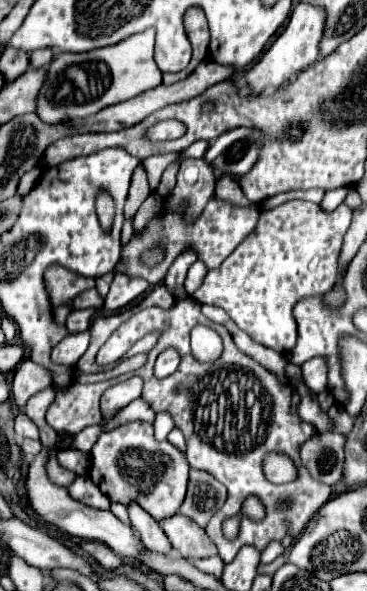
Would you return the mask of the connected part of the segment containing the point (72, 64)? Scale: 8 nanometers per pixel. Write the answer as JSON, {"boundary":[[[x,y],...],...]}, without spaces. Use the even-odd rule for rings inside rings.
{"boundary":[[[148,28],[144,32],[124,38],[122,42],[118,42],[114,46],[104,46],[104,48],[96,48],[96,50],[82,52],[82,54],[70,54],[70,52],[56,54],[48,66],[48,80],[38,98],[36,112],[42,120],[46,120],[50,124],[72,120],[72,118],[86,118],[90,114],[96,114],[102,106],[112,106],[114,102],[134,98],[134,96],[142,94],[144,90],[158,86],[160,82],[162,82],[162,72],[158,70],[158,66],[154,62],[154,28]]]}

